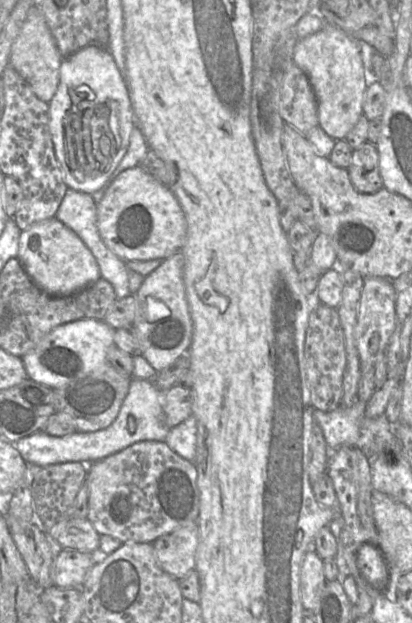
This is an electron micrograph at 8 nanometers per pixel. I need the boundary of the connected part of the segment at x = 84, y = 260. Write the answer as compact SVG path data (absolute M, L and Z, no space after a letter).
M56 218L40 221L21 231L17 257L32 281L54 296L69 296L101 277L97 261L89 248Z

